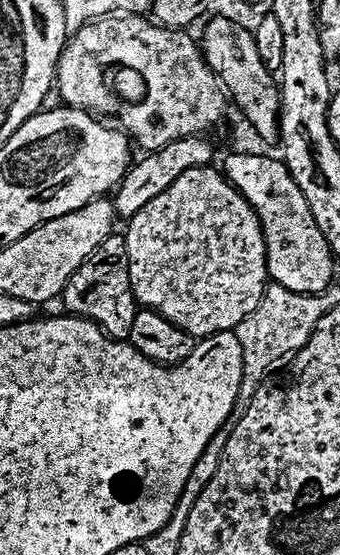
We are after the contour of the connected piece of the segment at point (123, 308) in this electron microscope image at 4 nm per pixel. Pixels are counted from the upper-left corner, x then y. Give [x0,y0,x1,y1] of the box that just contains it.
[59,232,139,339]

